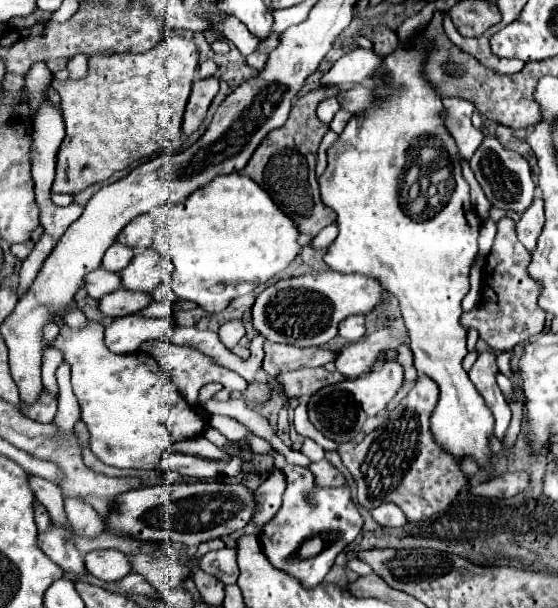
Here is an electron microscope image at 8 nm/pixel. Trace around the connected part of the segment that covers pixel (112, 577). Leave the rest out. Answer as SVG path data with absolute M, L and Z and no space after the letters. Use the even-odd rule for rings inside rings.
M116 549L90 551L84 557L84 563L86 563L86 571L102 581L118 581L130 573L128 555Z

